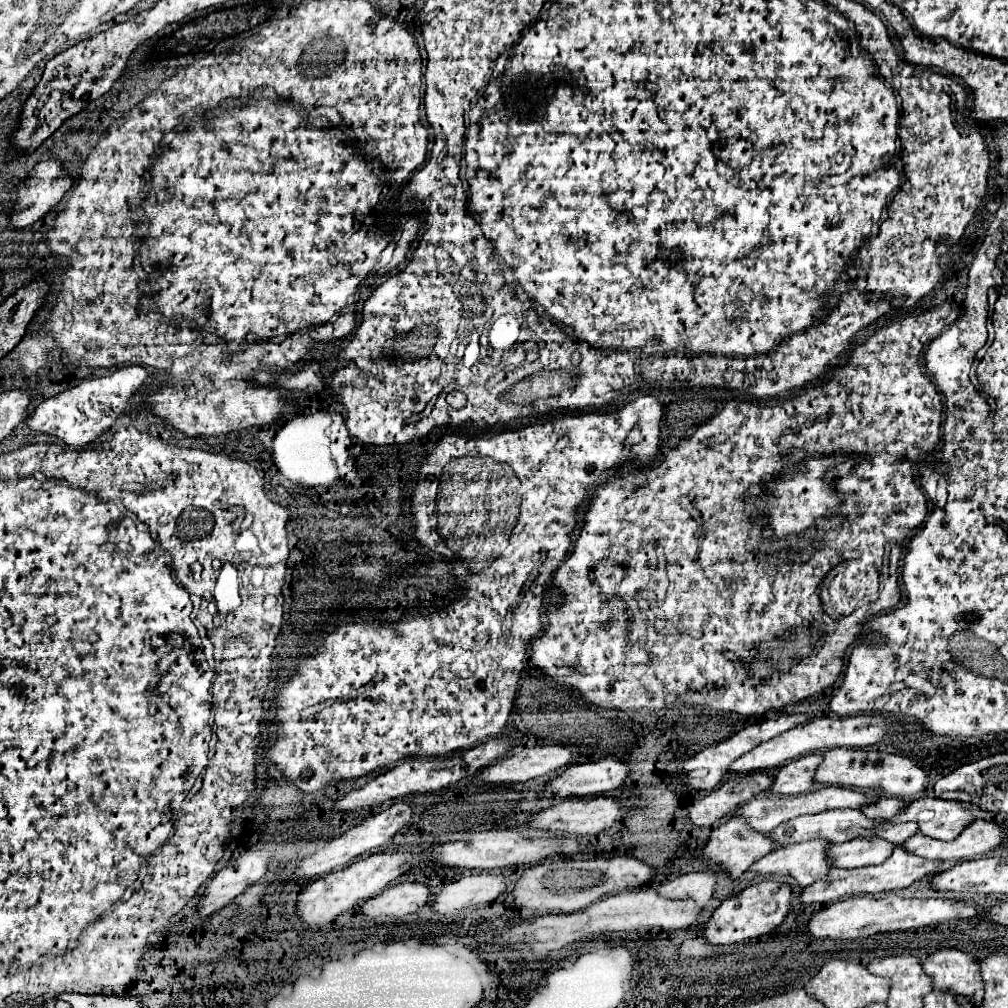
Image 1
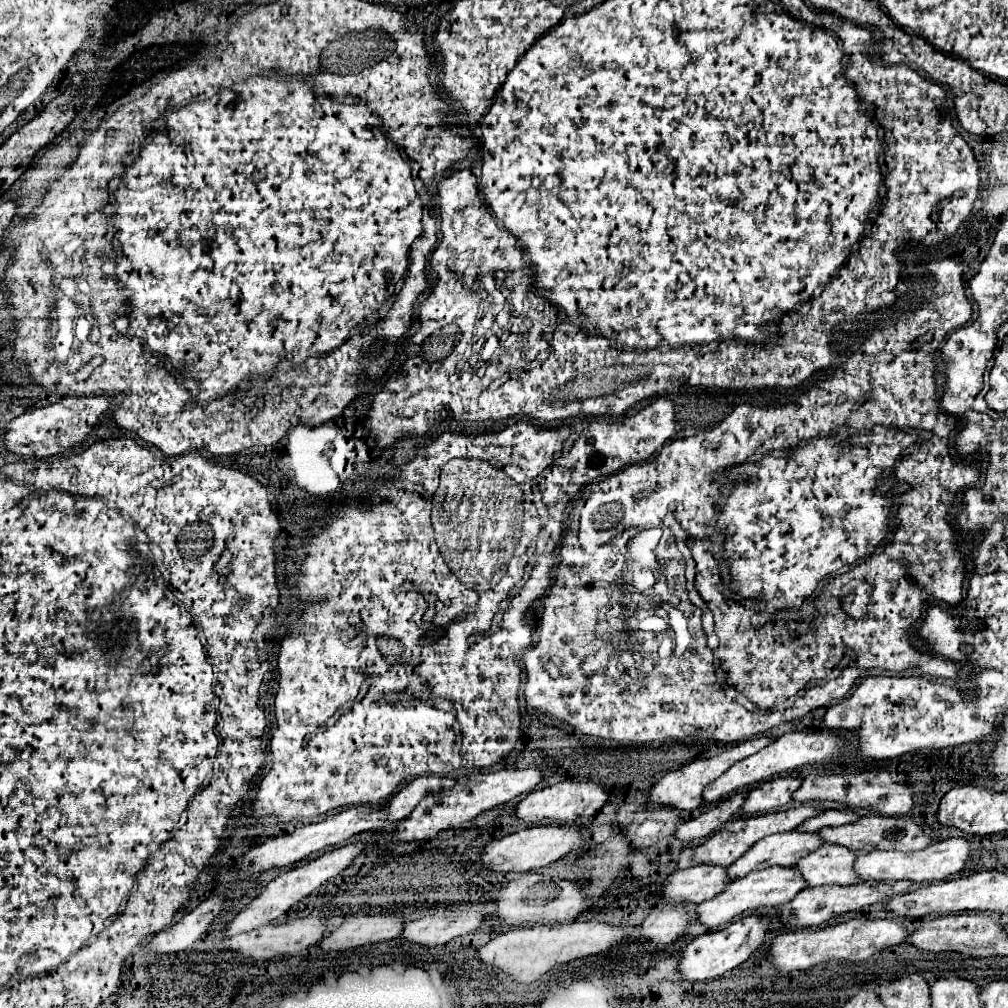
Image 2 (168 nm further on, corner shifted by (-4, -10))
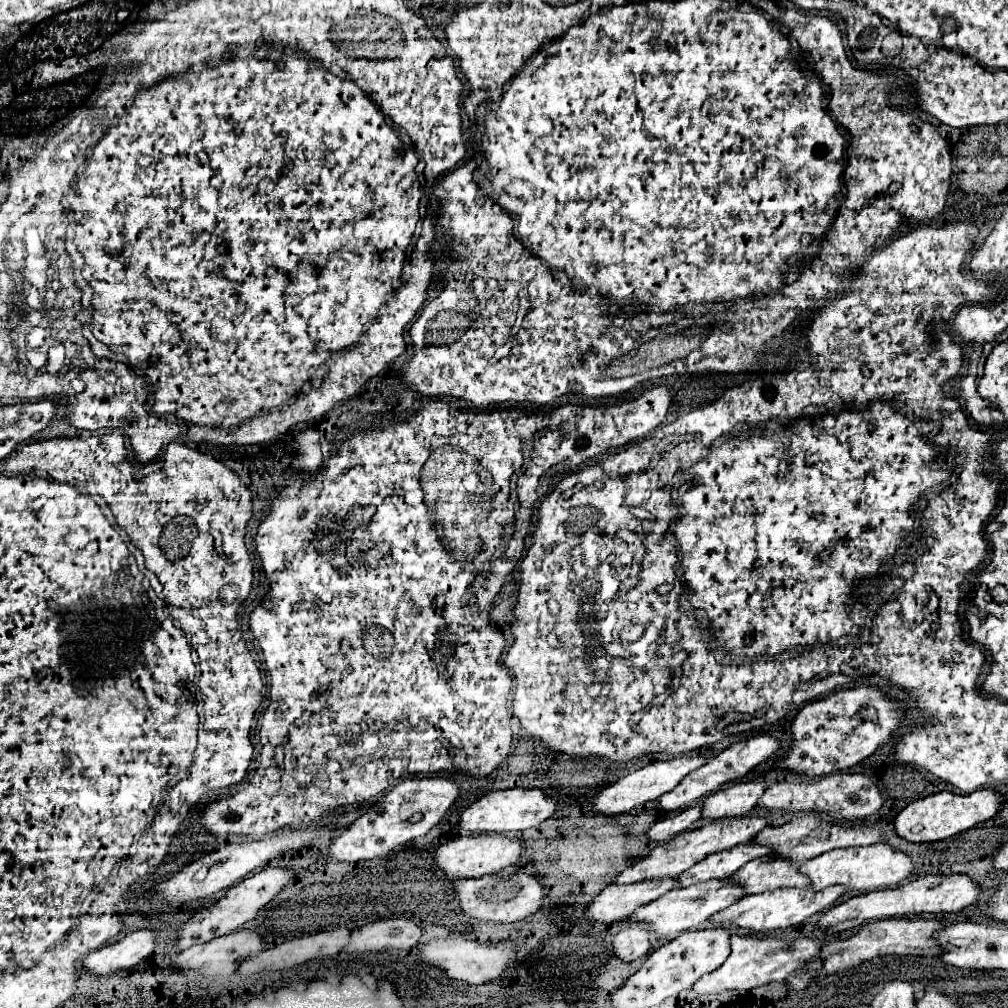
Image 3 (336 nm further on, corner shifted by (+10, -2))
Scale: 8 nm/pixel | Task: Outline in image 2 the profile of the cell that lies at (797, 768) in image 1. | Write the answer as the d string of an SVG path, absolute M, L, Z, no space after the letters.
M779 777L773 781L761 783L745 795L745 801L739 813L743 817L753 817L759 813L787 809L791 805L793 791L799 789L799 785L801 785L801 779L795 779L795 777Z

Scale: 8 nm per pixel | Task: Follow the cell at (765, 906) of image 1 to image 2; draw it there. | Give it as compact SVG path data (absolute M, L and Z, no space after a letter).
M751 915L751 917L743 917L737 923L729 923L729 925L721 927L715 933L707 933L707 935L695 937L681 951L681 961L677 965L681 981L701 983L701 981L721 979L727 971L731 971L731 969L739 967L741 963L745 963L761 947L761 943L765 941L767 935L769 935L769 931L767 931L767 919Z

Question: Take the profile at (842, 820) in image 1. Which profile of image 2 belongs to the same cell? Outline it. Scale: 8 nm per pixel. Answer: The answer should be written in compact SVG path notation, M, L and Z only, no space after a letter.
M779 833L779 835L769 835L767 839L761 839L747 851L743 857L739 857L735 863L727 867L729 879L739 879L745 877L751 871L773 867L773 865L783 865L789 867L795 863L795 859L803 859L803 855L809 855L811 851L817 851L823 845L817 833Z

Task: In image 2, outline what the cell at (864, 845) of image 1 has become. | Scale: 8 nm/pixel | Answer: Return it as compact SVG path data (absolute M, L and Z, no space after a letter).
M823 843L817 851L797 861L795 869L805 879L807 887L819 887L819 885L853 885L859 879L851 875L851 863L865 853L847 851L839 845Z

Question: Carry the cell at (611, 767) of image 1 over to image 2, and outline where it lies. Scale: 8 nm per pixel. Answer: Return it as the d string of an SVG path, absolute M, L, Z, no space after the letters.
M557 783L553 787L545 787L545 789L537 789L531 791L527 797L523 797L517 805L515 805L515 815L525 823L525 825L543 825L543 823L559 823L559 825L567 825L573 823L579 817L591 817L595 815L607 801L607 793L591 783Z

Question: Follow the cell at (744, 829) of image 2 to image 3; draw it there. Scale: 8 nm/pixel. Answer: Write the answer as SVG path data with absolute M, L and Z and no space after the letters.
M745 815L739 819L733 819L729 823L707 823L699 829L693 831L685 831L677 837L673 837L669 843L661 843L657 845L645 859L641 859L639 863L635 863L633 867L625 869L615 883L633 883L633 881L643 881L643 879L659 879L659 877L667 877L667 875L679 875L683 871L687 871L689 867L693 867L695 863L699 863L701 859L705 859L711 853L719 853L725 849L731 849L739 843L745 843L749 839L753 839L757 835L757 831L767 827L767 819L763 815Z

